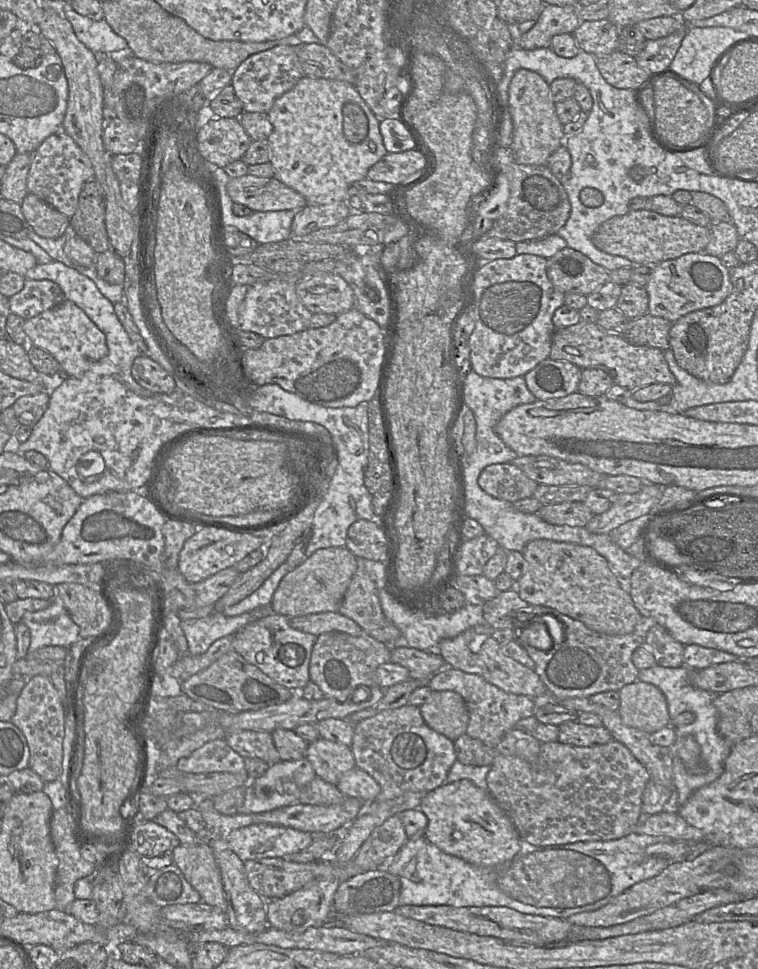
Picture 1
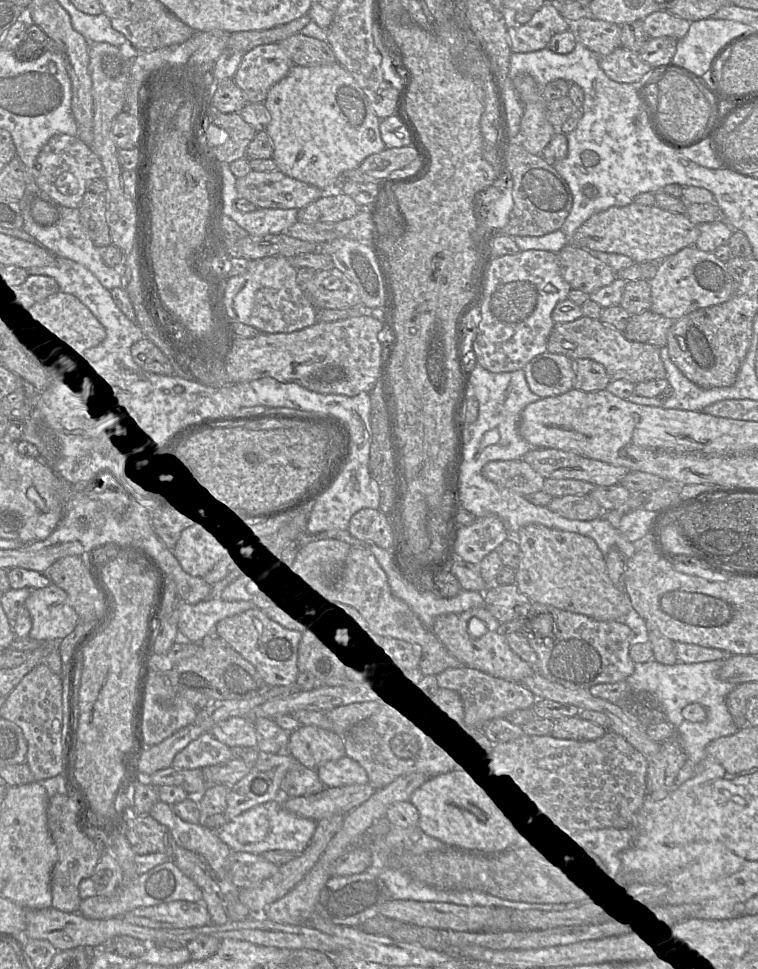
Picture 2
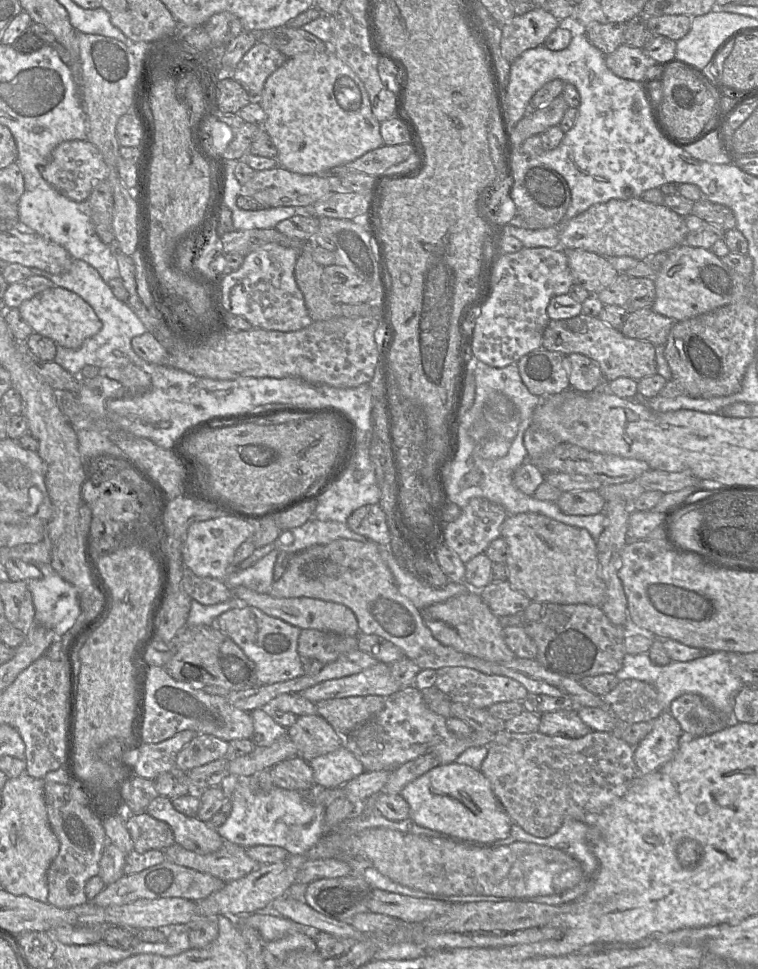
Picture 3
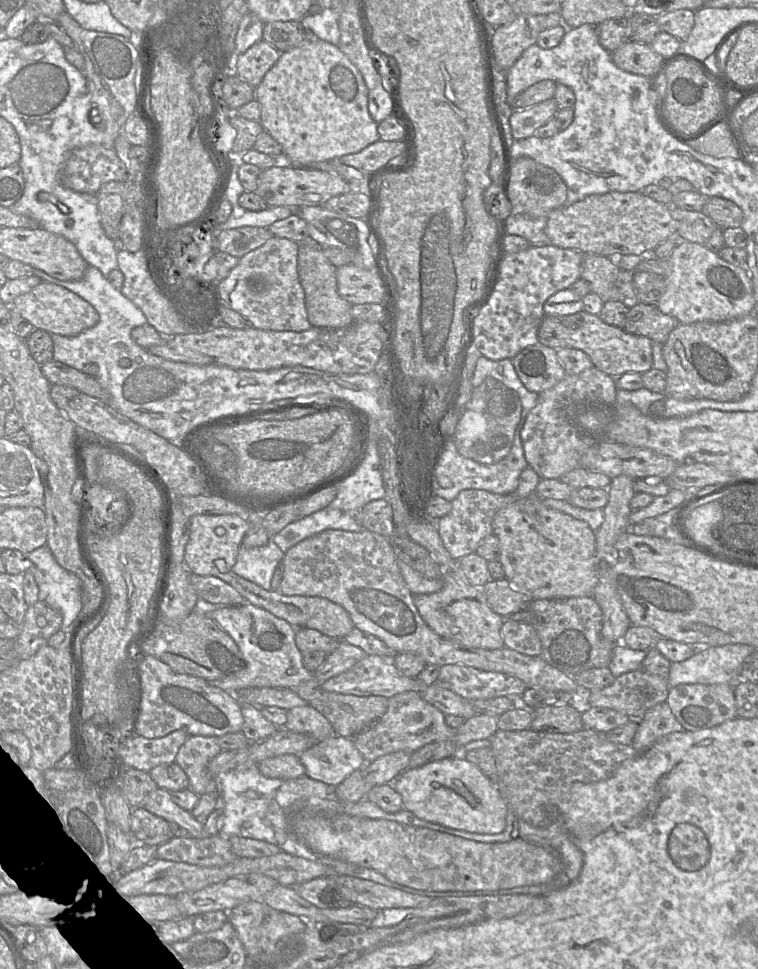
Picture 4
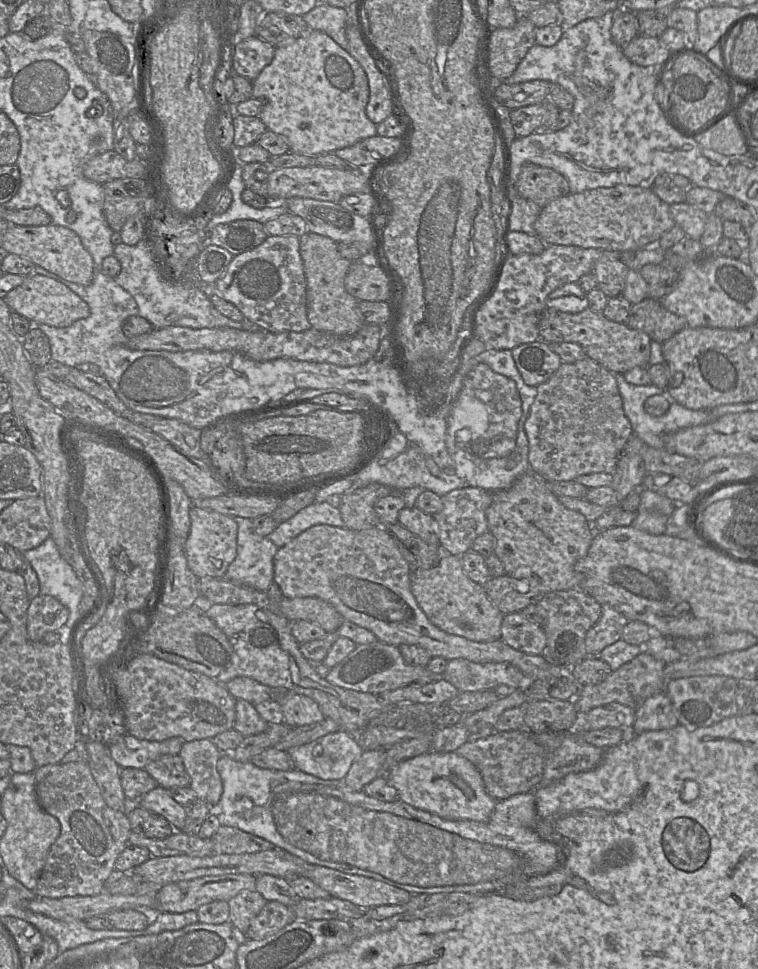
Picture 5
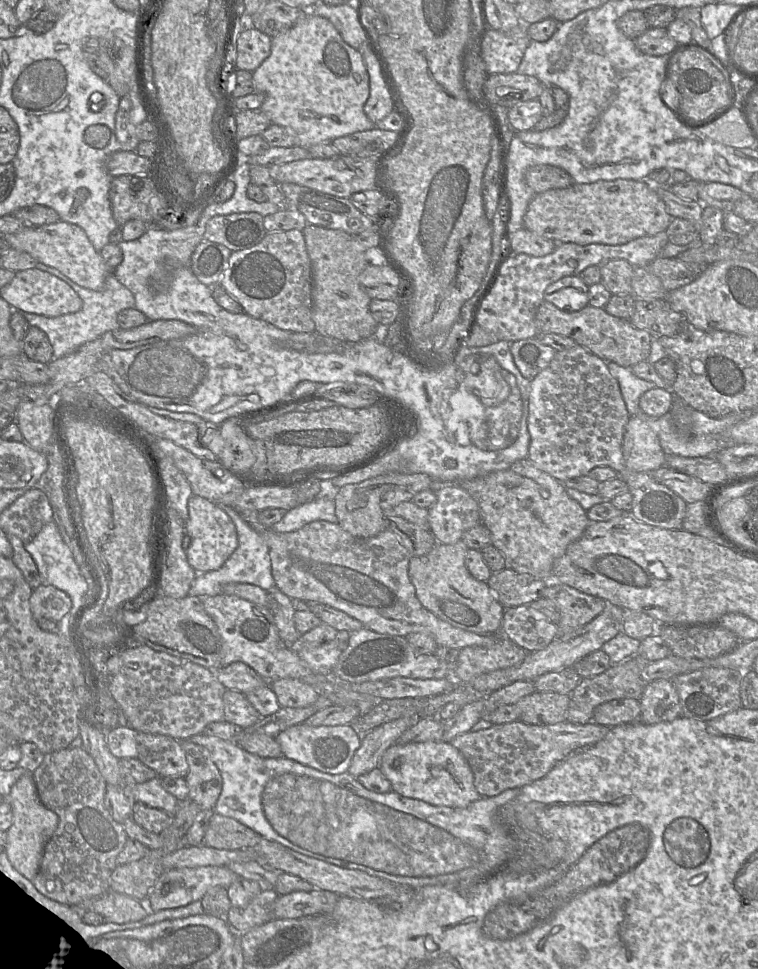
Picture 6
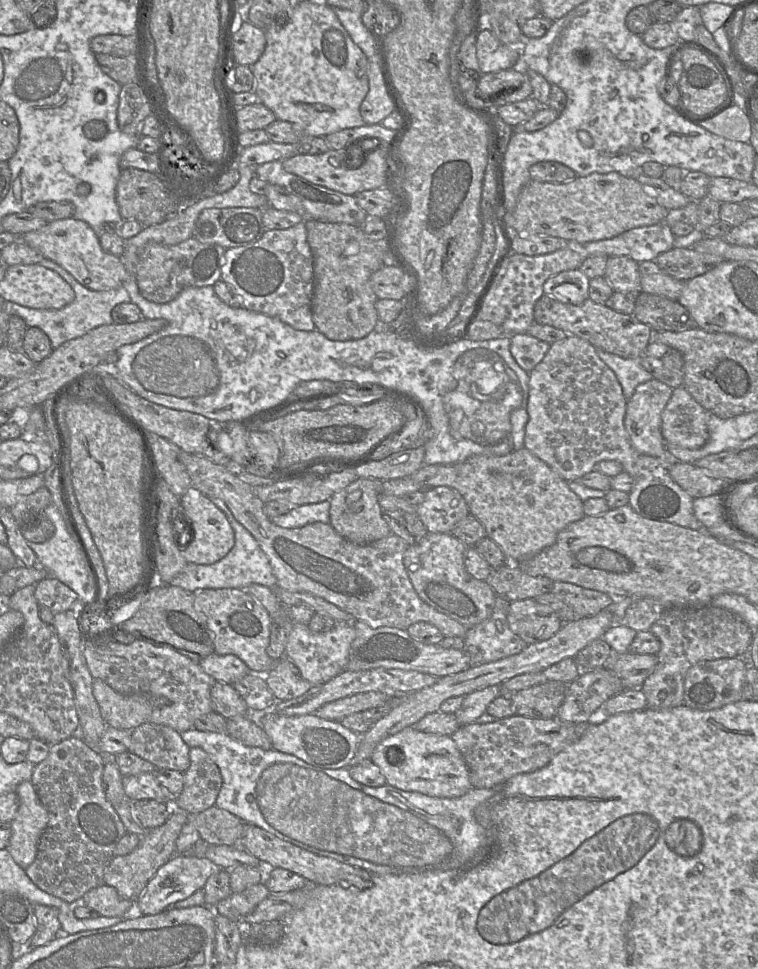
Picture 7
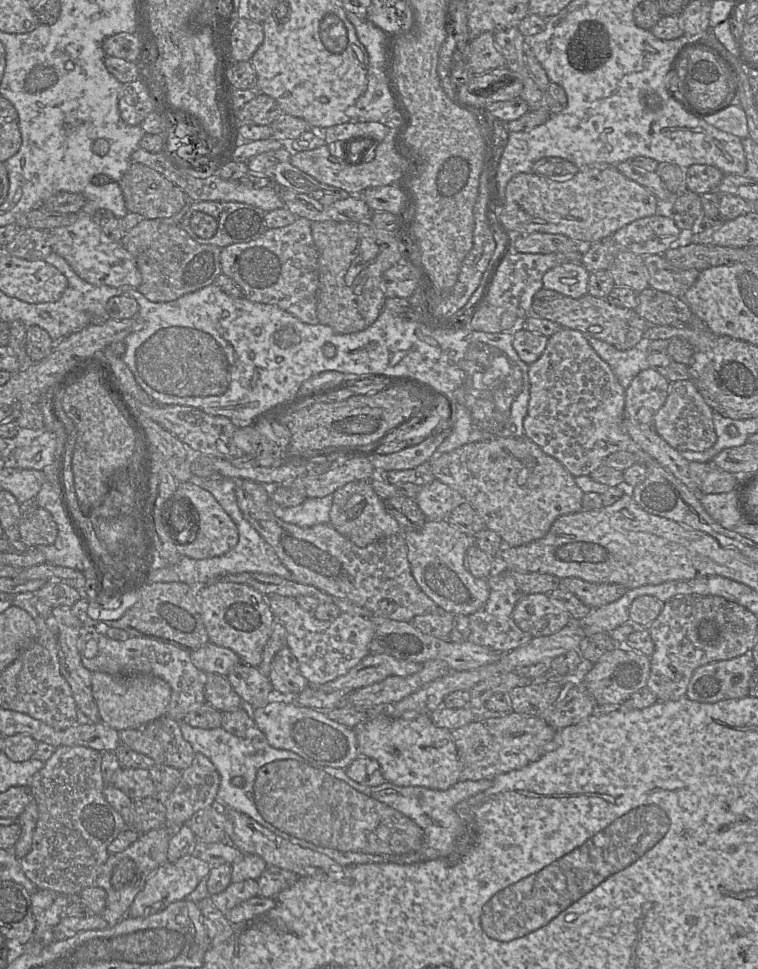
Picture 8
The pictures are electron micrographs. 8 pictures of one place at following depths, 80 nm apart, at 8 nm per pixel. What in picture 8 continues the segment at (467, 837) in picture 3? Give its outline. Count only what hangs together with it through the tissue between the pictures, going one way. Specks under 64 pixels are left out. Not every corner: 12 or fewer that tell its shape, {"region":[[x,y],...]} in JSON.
{"region":[[383,709],[353,730],[387,782],[460,781],[451,731]]}

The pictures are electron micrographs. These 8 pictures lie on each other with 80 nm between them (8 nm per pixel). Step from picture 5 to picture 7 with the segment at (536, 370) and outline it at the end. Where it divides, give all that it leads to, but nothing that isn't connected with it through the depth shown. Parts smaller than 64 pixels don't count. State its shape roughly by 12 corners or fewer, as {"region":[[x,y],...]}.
{"region":[[527,333],[510,339],[510,352],[529,373],[550,345]]}

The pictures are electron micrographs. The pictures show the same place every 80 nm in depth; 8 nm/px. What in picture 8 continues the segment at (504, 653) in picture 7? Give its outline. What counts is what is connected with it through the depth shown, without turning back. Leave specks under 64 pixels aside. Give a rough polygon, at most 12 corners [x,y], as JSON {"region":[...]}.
{"region":[[503,568],[487,579],[490,594],[469,617],[468,640],[500,653],[532,635],[514,622],[522,593]]}

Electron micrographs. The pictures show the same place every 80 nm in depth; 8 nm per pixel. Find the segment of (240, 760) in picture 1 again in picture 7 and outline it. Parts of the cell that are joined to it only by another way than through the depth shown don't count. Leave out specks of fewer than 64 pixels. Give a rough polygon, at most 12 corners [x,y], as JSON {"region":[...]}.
{"region":[[190,748],[182,792],[171,807],[194,816],[215,805],[222,776]]}

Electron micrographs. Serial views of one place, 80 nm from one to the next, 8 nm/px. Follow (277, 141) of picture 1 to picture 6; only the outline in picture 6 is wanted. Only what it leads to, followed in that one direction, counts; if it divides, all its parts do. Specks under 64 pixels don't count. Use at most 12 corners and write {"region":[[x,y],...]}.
{"region":[[310,11],[252,75],[303,148],[376,128],[361,53]]}

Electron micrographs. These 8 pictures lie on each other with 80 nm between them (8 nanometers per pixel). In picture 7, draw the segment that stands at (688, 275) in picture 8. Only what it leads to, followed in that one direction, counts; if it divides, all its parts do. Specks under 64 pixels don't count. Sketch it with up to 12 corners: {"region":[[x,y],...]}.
{"region":[[639,263],[641,292],[677,300],[684,281]]}

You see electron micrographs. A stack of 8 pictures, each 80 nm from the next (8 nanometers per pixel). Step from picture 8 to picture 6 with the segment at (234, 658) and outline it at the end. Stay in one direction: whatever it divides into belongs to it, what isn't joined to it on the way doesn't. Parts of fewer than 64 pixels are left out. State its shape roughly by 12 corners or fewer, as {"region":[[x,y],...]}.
{"region":[[236,661],[211,670],[226,688],[243,694],[269,685]]}

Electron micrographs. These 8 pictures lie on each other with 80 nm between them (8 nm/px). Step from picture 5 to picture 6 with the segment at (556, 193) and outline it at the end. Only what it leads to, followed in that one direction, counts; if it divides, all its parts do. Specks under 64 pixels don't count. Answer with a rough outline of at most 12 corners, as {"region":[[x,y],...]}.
{"region":[[552,165],[528,168],[525,180],[535,195],[573,184]]}

